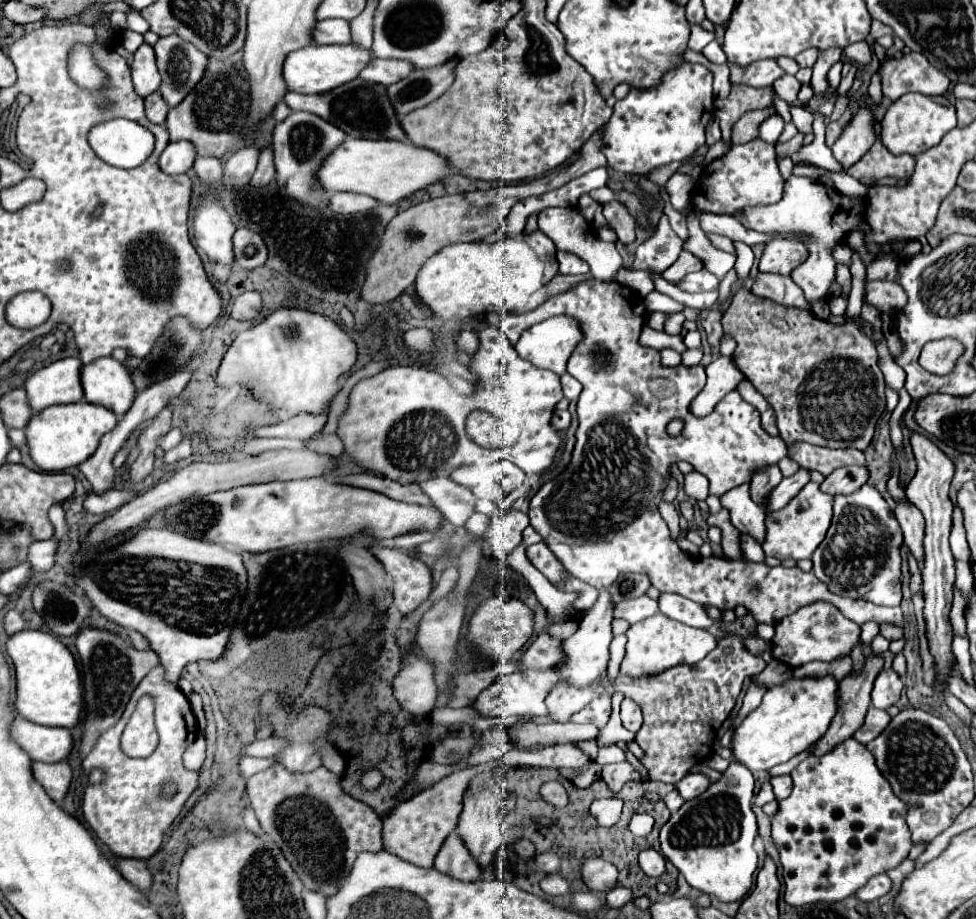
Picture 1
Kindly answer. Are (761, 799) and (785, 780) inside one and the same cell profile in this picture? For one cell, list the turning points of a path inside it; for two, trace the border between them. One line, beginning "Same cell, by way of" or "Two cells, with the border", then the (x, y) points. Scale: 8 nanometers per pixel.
Two cells, with the border (769, 781), (772, 784), (776, 796), (776, 801)

